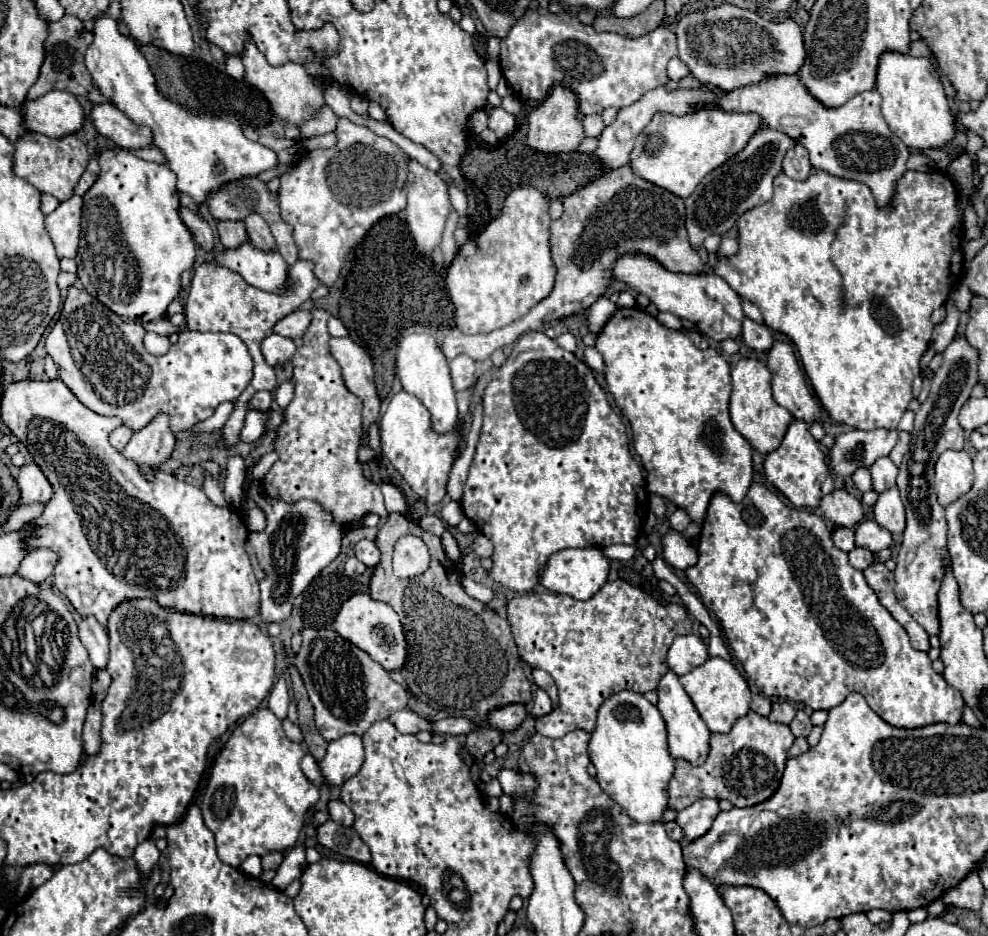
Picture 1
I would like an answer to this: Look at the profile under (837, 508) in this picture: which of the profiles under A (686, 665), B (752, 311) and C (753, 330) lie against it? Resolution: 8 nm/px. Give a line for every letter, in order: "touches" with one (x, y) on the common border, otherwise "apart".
A: apart
B: apart
C: apart

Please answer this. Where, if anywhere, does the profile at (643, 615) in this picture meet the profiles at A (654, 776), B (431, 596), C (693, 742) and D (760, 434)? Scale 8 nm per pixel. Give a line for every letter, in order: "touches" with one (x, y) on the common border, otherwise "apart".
A: touches (607, 699)
B: touches (514, 642)
C: touches (661, 678)
D: apart

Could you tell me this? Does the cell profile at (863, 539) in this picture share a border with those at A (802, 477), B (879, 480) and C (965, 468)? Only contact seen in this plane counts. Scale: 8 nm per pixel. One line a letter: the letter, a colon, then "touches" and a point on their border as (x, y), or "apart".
A: apart
B: apart
C: apart

